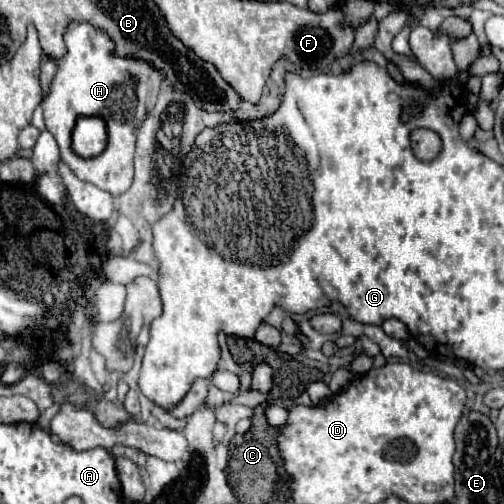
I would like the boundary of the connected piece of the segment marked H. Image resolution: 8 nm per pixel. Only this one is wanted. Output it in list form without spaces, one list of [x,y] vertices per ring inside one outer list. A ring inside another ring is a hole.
[[[70,22],[64,32],[66,54],[56,62],[56,74],[48,94],[42,98],[42,110],[46,128],[58,142],[60,158],[72,168],[72,172],[86,182],[118,196],[126,192],[134,178],[134,142],[136,130],[154,108],[158,92],[166,76],[154,64],[142,58],[122,58],[114,50],[114,40],[90,22]],[[80,116],[100,116],[108,128],[108,148],[94,158],[74,156],[70,136]]]

